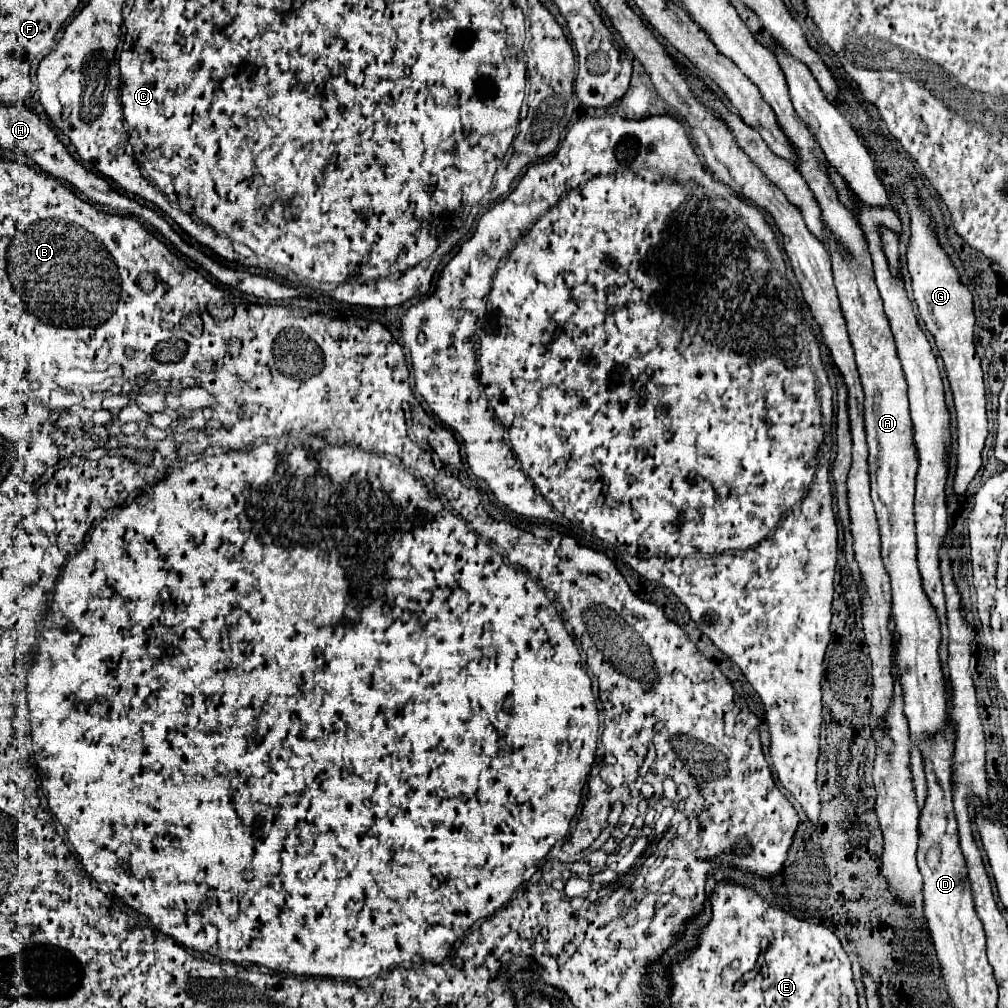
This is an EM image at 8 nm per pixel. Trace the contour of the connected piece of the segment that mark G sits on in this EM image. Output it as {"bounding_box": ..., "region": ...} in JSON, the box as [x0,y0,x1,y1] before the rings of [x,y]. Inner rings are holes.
{"bounding_box":[905,181,987,495],"region":[[[909,181],[905,187],[905,201],[911,209],[911,243],[907,251],[907,269],[913,283],[913,297],[919,307],[919,315],[925,321],[925,327],[931,331],[939,355],[945,365],[945,373],[953,391],[955,411],[957,411],[957,429],[959,429],[959,449],[957,449],[957,471],[953,479],[955,495],[963,495],[967,485],[973,481],[975,473],[981,467],[981,451],[987,439],[987,415],[985,415],[985,383],[981,359],[975,353],[973,343],[973,295],[965,285],[959,283],[957,269],[953,267],[947,253],[937,243],[937,237],[931,229],[931,219],[927,211],[919,205],[915,197],[915,187]]]}

